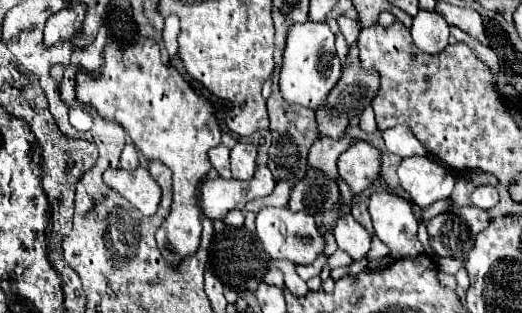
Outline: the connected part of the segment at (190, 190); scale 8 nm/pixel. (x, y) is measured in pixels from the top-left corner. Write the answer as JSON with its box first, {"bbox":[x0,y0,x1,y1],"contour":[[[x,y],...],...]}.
{"bbox":[75,38,223,264],"contour":[[[107,38],[99,76],[93,76],[81,66],[75,76],[75,90],[77,102],[91,106],[105,122],[119,124],[147,160],[159,160],[171,168],[173,204],[163,226],[157,230],[157,246],[171,264],[193,254],[199,246],[201,234],[197,234],[197,230],[201,230],[203,218],[197,186],[211,170],[207,152],[221,144],[219,122],[223,108],[197,94],[175,68],[165,66],[161,62],[159,44],[151,38],[139,38],[127,46]]]}

